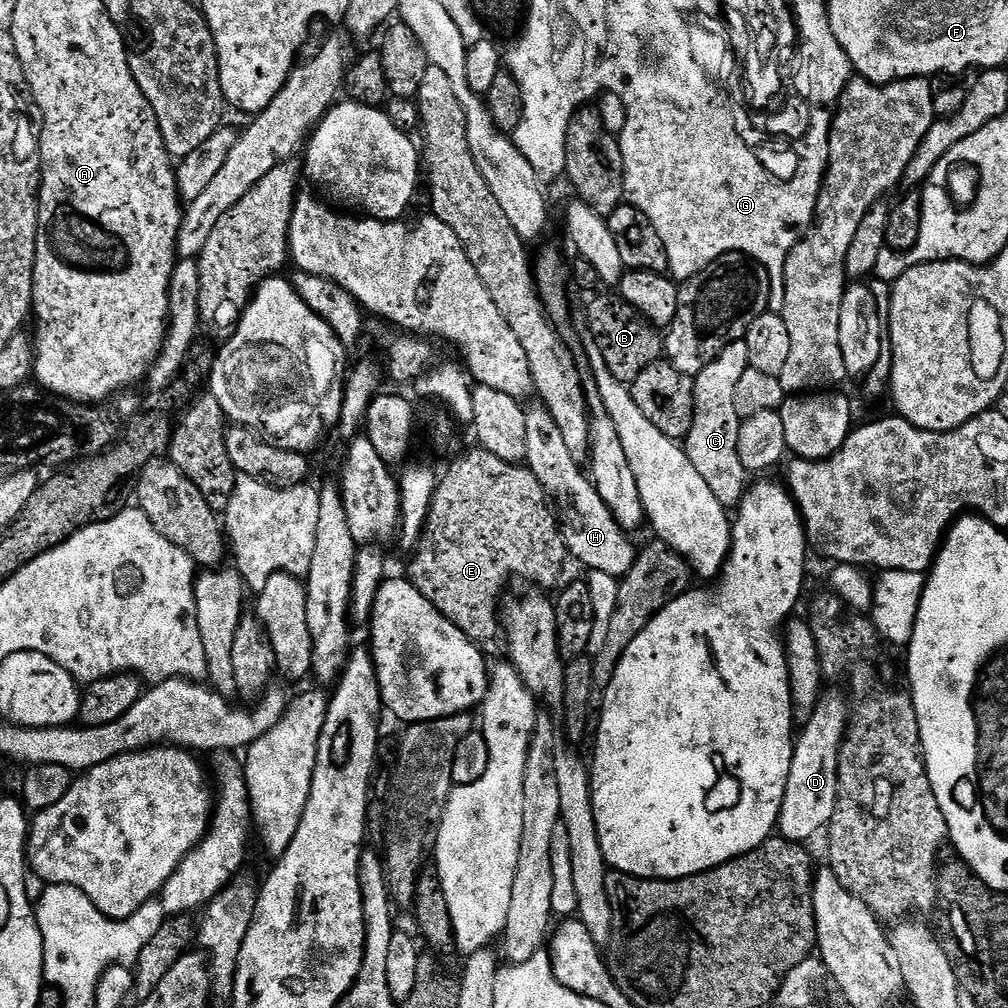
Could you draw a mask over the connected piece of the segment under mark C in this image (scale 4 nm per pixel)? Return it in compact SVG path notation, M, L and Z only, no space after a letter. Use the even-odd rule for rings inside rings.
M742 339L726 346L706 370L702 370L694 378L694 422L690 426L690 434L686 438L686 451L690 462L694 462L694 470L702 474L706 486L714 493L714 498L722 502L725 508L732 510L739 505L740 499L750 487L750 474L742 466L742 458L738 458L738 434L742 417L734 410L734 386L738 386L742 374L749 367L746 342Z

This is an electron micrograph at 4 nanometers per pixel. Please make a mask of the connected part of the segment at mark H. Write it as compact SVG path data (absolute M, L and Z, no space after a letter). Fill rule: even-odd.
M539 402L530 403L524 409L526 420L526 467L538 478L545 493L554 501L558 513L560 531L564 533L564 547L576 560L585 564L585 569L610 574L617 578L632 569L638 555L637 545L632 545L629 533L621 528L612 517L612 511L592 485L591 479L582 469L581 461L570 454L566 442L562 439L562 430L558 430L558 422Z

